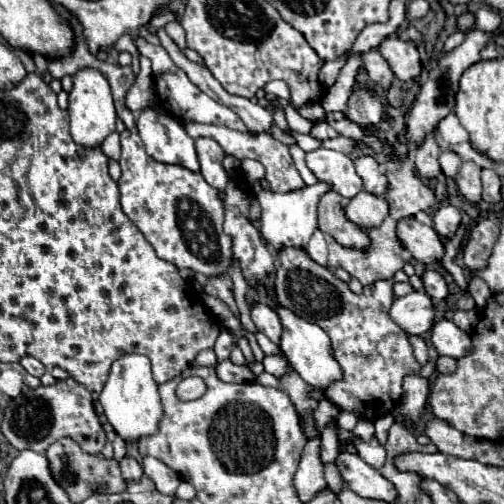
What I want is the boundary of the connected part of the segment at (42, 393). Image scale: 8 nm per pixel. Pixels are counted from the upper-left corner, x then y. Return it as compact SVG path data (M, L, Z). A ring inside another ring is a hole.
M71 377L57 381L55 385L41 385L37 389L31 389L7 405L1 421L1 431L7 437L7 441L23 451L23 449L33 449L39 453L45 453L49 445L53 445L57 439L71 437L81 445L83 451L91 455L99 455L103 445L105 445L105 431L99 423L99 417L93 409L93 399L91 393Z

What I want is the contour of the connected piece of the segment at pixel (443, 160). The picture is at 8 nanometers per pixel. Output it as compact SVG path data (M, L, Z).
M443 151L439 155L439 163L441 163L441 169L443 169L443 173L447 177L455 177L455 173L457 173L457 169L461 165L461 157L457 153L453 153L453 151Z

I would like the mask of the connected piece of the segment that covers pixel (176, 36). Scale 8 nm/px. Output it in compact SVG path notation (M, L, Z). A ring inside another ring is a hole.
M167 23L165 25L165 31L167 31L167 35L177 43L177 47L179 49L183 49L185 47L185 31L183 31L183 27L179 25L179 23Z

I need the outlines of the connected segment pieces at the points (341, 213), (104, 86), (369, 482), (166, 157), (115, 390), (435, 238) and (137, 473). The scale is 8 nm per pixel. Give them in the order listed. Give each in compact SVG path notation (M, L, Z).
M327 191L319 201L319 229L345 247L365 249L369 245L369 237L361 227L347 221L345 205L347 199L337 191Z
M79 69L73 75L73 89L69 93L69 115L71 115L71 137L75 143L85 147L101 145L103 139L115 131L115 107L109 89L109 81L97 69Z
M339 447L335 465L339 467L347 489L357 493L359 497L379 499L387 503L395 501L397 493L393 485L377 469L367 465L357 453L349 453L349 451L343 451L343 447Z
M145 107L141 111L141 115L137 117L137 131L145 143L147 153L161 163L177 163L183 165L191 171L199 171L199 161L197 161L197 153L195 153L195 141L187 135L185 125L181 121L177 121L173 115L167 115L167 111L163 107Z
M145 355L119 357L111 367L109 379L99 395L99 403L103 405L103 413L107 421L113 425L113 429L123 441L131 443L145 435L155 435L163 415L163 407L159 401L157 383L153 381L153 375L151 375L149 359Z
M401 219L397 223L397 237L415 257L415 261L431 267L443 259L443 243L433 227L419 223L417 219Z
M123 457L121 459L121 473L123 473L125 479L139 481L141 475L143 475L143 469L141 469L141 465L133 457Z

